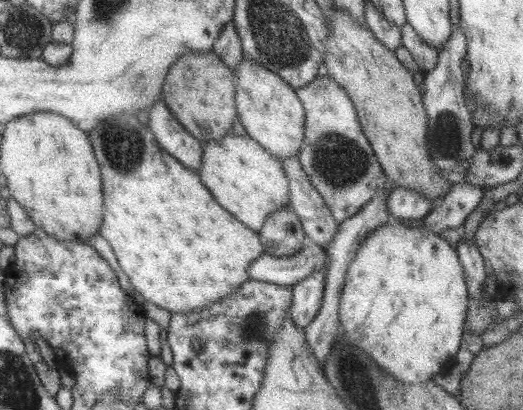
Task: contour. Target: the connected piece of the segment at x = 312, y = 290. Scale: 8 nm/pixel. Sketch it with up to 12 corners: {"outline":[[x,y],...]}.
{"outline":[[326,264],[291,285],[288,313],[304,329],[321,306]]}

